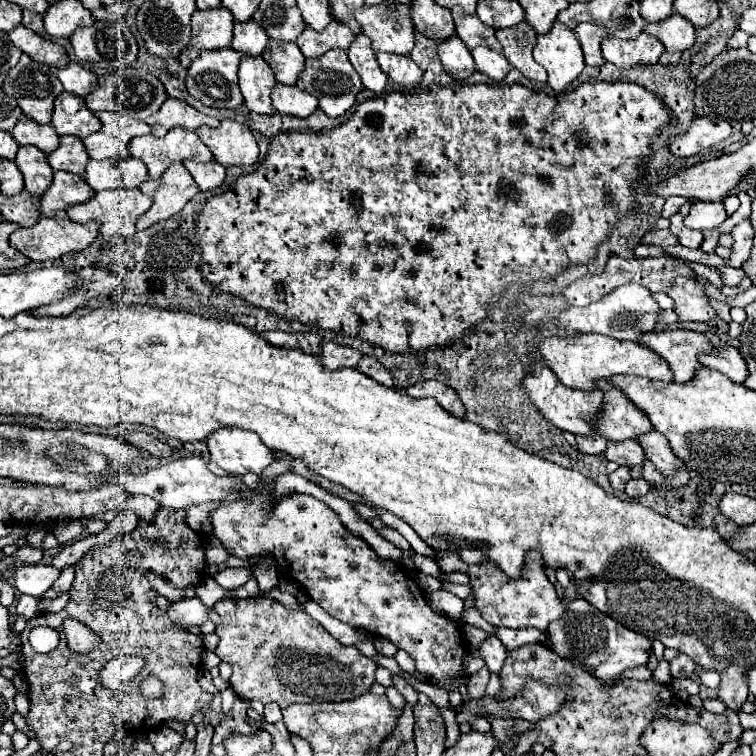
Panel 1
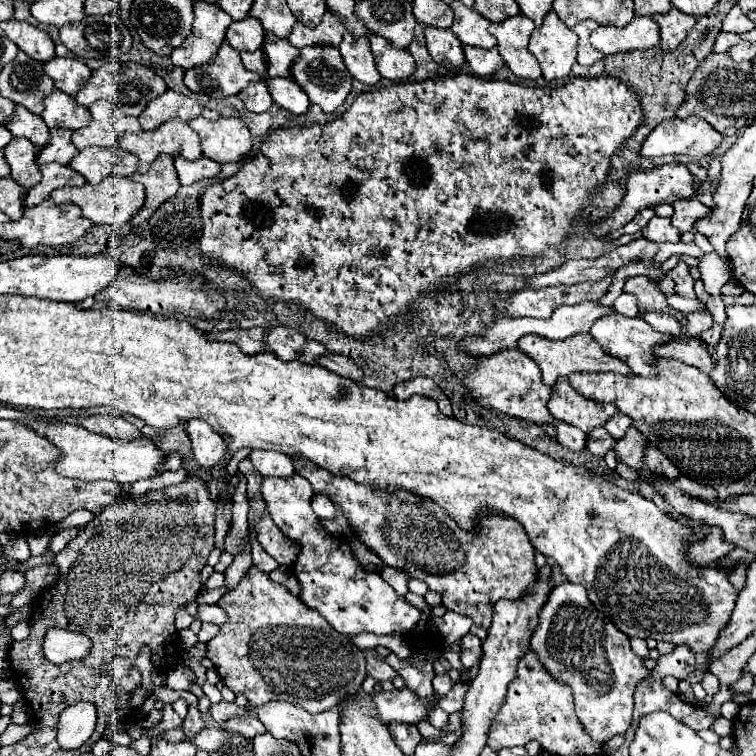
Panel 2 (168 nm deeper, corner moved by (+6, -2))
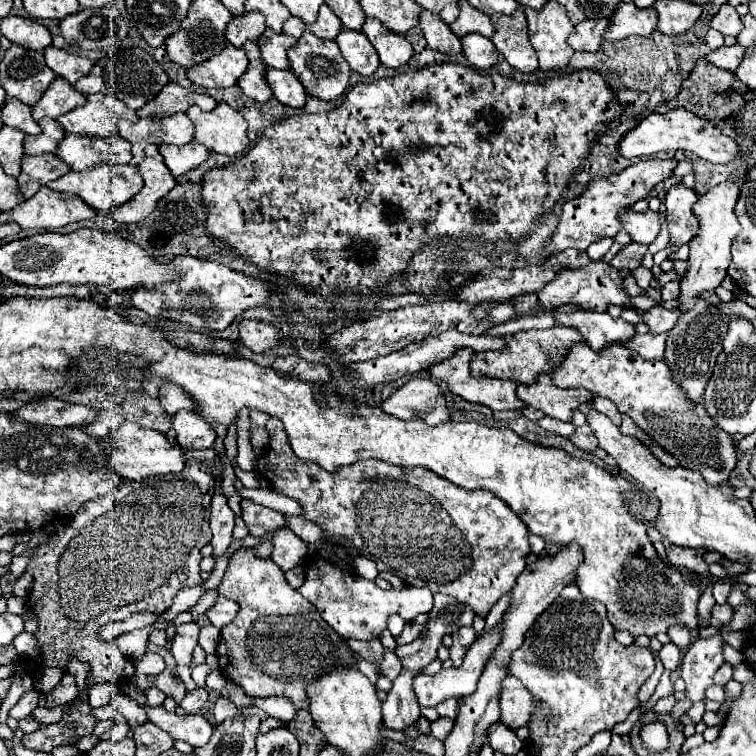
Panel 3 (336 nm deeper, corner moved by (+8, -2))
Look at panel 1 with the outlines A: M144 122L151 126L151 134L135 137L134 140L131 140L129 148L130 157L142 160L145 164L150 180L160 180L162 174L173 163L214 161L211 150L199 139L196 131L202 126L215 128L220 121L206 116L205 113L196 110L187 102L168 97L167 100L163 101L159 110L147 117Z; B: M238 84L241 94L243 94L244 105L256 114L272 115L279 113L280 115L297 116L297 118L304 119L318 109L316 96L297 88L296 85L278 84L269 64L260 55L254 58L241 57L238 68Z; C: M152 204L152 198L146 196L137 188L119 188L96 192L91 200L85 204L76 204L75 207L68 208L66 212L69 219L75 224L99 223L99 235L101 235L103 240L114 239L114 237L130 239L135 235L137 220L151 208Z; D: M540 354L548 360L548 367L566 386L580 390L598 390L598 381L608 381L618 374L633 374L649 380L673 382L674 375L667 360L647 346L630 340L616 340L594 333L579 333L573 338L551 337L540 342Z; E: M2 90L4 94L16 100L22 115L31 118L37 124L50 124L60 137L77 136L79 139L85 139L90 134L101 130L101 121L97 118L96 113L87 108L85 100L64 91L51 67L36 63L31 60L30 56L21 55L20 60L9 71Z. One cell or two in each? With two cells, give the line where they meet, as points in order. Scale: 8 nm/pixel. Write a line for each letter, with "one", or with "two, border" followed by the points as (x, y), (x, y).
A: two, border (195, 131), (183, 127), (172, 127), (161, 137), (151, 134)
B: two, border (277, 84), (272, 88), (270, 94), (272, 108), (276, 112)
C: one
D: one
E: two, border (64, 91), (53, 101), (50, 123)

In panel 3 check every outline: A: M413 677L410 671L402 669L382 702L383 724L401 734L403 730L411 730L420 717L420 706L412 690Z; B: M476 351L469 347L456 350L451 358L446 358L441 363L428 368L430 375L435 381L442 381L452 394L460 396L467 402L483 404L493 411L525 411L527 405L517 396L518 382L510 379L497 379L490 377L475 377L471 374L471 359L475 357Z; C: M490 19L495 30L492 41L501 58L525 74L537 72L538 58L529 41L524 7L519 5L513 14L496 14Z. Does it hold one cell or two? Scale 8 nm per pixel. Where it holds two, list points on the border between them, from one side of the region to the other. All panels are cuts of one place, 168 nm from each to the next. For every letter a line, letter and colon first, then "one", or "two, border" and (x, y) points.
A: one
B: one
C: one

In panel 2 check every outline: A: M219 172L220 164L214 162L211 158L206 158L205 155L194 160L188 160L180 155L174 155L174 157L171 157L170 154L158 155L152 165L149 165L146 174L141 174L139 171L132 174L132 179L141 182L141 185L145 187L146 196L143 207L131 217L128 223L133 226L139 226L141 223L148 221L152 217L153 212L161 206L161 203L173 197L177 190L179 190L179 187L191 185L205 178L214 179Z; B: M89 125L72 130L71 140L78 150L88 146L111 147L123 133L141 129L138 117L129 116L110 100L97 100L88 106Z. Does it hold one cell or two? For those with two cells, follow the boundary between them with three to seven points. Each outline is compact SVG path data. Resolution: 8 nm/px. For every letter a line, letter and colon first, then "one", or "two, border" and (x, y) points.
A: two, border (174, 157), (173, 168), (176, 171), (177, 181), (181, 185)
B: one

